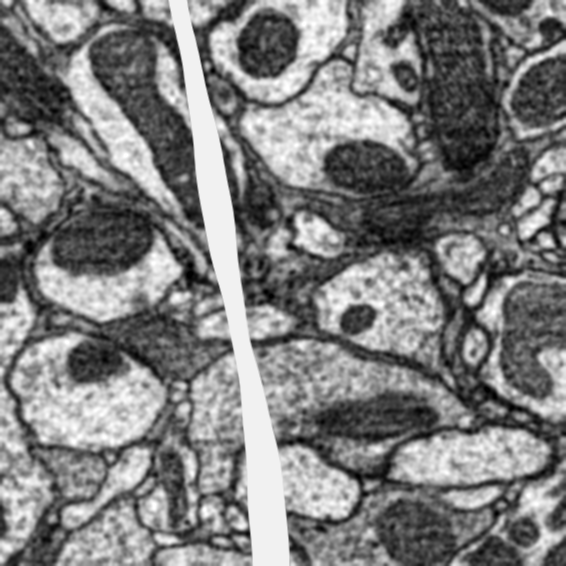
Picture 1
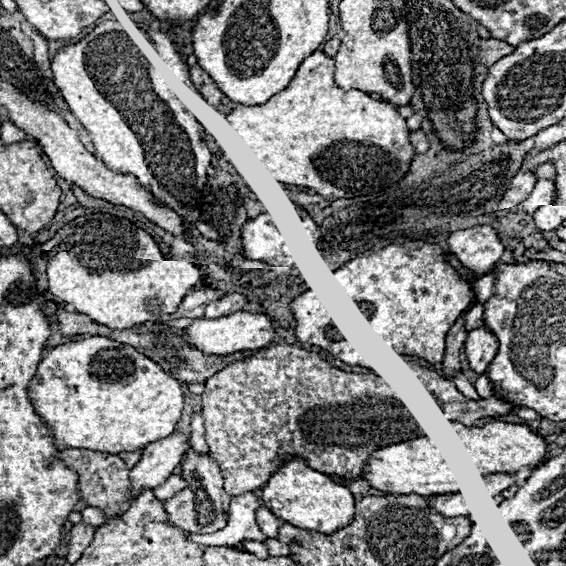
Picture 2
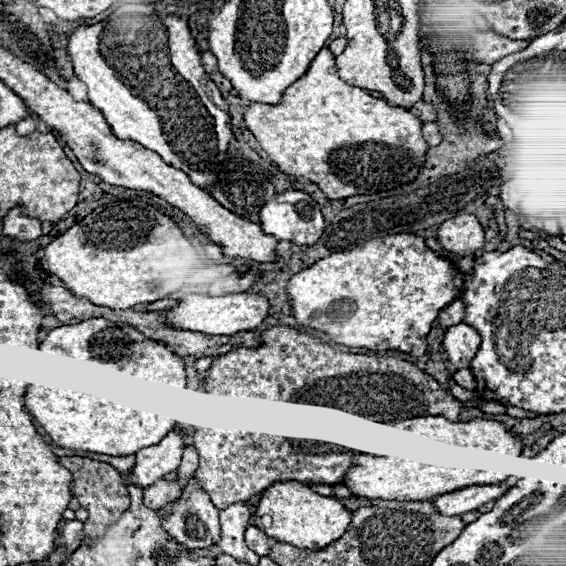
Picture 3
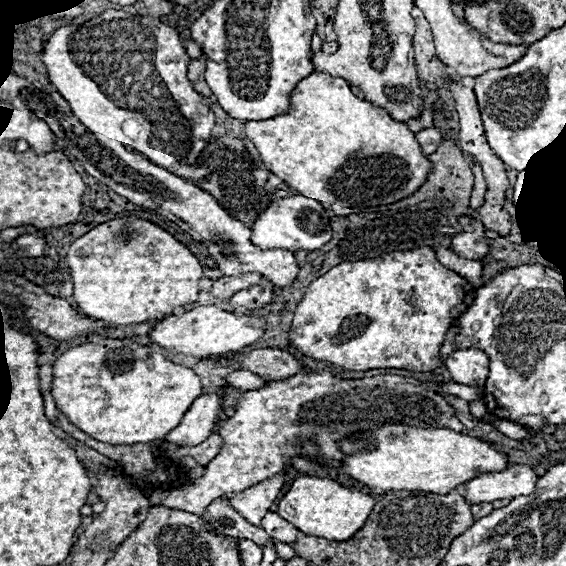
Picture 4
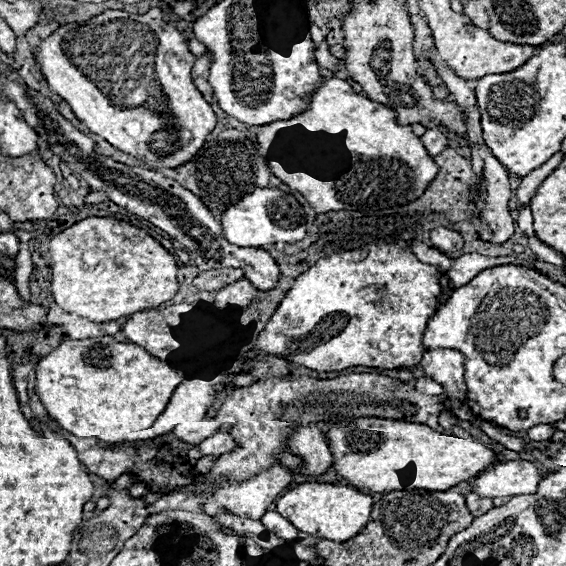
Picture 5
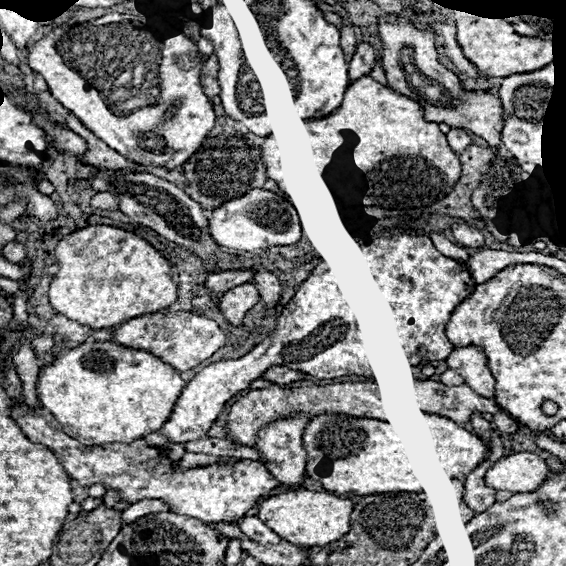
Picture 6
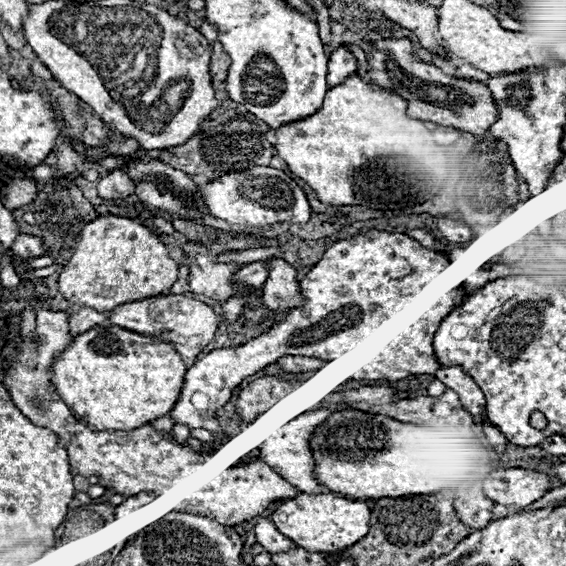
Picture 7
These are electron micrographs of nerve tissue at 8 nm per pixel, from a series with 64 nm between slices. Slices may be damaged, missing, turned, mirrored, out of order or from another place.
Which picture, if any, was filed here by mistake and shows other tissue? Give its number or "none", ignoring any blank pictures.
none

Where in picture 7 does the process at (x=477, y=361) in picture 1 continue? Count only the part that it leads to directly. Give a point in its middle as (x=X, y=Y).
(x=456, y=378)

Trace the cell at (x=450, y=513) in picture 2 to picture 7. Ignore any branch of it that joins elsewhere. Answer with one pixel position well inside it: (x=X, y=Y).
(x=515, y=488)

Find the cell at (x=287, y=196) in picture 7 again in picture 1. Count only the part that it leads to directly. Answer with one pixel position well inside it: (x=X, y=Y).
(x=315, y=235)

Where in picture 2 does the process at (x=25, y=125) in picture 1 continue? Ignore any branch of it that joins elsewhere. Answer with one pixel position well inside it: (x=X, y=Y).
(x=10, y=134)

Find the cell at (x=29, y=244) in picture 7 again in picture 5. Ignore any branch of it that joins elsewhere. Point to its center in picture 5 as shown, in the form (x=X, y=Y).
(x=8, y=243)

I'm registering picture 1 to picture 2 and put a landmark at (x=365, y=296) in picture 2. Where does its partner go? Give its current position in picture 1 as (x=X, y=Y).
(x=362, y=301)

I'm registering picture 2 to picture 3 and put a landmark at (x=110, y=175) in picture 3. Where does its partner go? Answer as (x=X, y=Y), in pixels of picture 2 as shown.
(x=88, y=189)

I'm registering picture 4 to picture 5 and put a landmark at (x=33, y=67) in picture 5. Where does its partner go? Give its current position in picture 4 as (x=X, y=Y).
(x=32, y=66)

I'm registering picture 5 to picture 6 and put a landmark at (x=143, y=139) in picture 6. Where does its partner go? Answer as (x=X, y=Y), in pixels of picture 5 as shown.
(x=142, y=134)

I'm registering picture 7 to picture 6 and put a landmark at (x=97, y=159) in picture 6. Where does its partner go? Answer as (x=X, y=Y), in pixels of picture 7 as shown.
(x=101, y=145)

